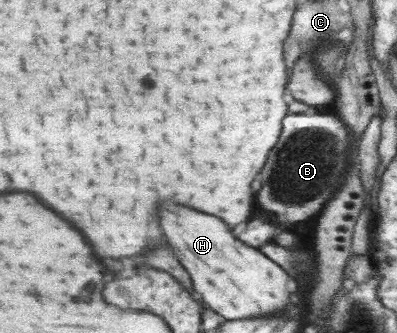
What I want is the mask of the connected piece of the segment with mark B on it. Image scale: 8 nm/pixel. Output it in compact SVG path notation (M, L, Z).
M292 112L284 121L278 148L270 154L270 164L262 170L264 188L258 200L266 213L290 230L297 222L320 216L350 169L350 139L349 127L335 113Z

